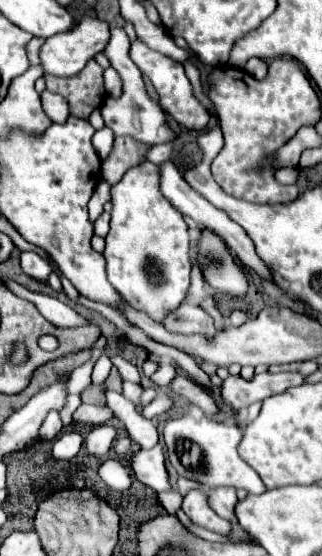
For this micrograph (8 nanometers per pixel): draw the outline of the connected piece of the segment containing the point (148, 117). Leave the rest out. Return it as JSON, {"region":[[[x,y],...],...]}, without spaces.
{"region":[[[111,28],[111,40],[109,40],[109,48],[105,48],[105,54],[109,56],[111,60],[111,66],[119,72],[121,80],[123,80],[123,96],[121,98],[107,98],[105,104],[101,106],[101,114],[103,114],[103,120],[105,120],[105,126],[109,126],[115,136],[133,136],[135,140],[139,142],[145,142],[145,144],[165,144],[169,140],[173,140],[175,132],[167,126],[167,120],[163,116],[163,110],[149,98],[147,90],[145,90],[145,82],[141,78],[141,70],[137,68],[137,64],[131,60],[129,56],[129,48],[131,48],[131,42],[125,34],[123,28]]]}

